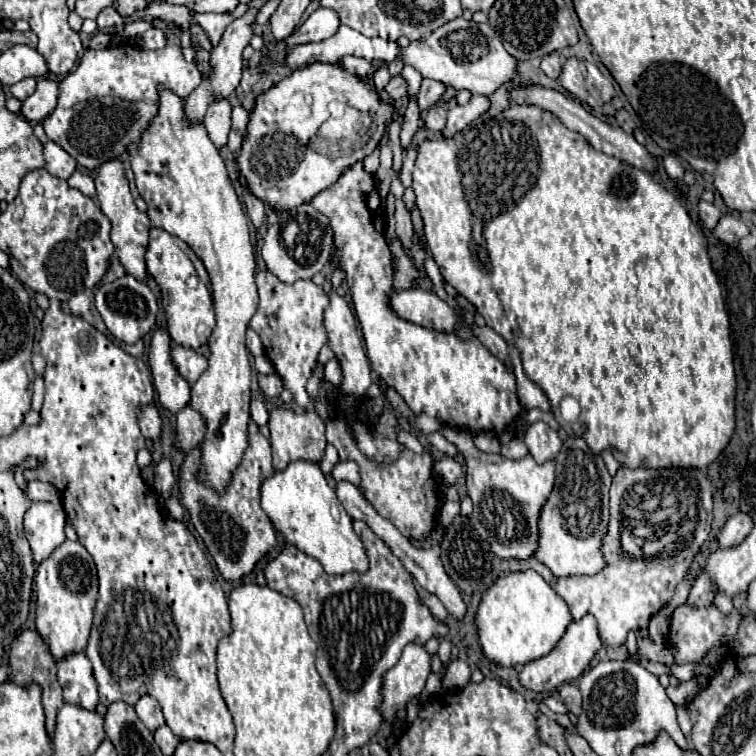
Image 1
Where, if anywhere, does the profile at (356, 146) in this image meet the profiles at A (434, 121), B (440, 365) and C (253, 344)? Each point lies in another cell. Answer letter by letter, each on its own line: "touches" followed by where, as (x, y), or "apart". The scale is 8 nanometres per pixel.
A: apart
B: touches (336, 180)
C: apart

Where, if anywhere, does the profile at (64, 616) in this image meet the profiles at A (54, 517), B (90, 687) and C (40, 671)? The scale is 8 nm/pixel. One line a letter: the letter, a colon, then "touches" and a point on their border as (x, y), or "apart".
A: touches (52, 551)
B: touches (69, 653)
C: touches (47, 643)

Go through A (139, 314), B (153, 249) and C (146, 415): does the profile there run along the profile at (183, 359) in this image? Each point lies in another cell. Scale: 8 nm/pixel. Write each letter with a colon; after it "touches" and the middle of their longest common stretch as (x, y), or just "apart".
A: apart
B: touches (184, 345)
C: apart

